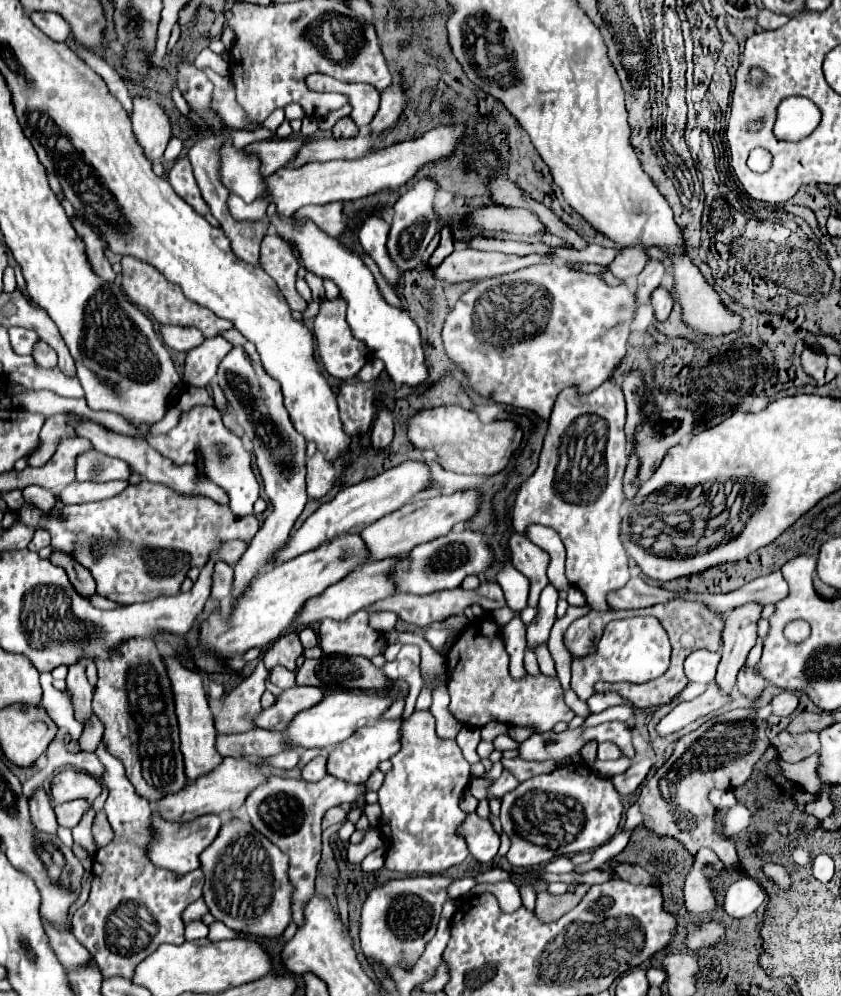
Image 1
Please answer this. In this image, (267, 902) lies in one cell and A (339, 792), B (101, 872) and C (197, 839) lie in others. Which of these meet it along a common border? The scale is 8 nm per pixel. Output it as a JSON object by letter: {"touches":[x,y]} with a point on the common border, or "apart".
{"A":{"touches":[284,853]},"B":{"touches":[203,881]},"C":{"touches":[209,845]}}

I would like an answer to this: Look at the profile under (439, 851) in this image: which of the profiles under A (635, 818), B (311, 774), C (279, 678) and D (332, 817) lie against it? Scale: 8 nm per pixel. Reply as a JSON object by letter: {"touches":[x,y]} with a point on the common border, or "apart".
{"A":"apart","B":"apart","C":"apart","D":"apart"}

